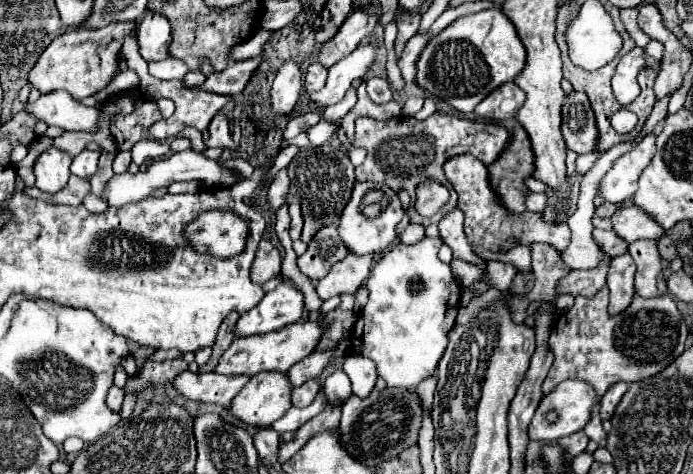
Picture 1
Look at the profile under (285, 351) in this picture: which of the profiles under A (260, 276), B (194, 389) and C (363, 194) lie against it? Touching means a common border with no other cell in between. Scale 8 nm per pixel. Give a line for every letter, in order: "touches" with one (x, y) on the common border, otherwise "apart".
A: apart
B: touches (231, 375)
C: apart

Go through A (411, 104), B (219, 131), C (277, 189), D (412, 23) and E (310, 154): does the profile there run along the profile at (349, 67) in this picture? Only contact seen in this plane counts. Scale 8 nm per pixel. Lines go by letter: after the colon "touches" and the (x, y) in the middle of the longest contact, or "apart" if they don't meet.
A: apart
B: apart
C: apart
D: apart
E: apart

